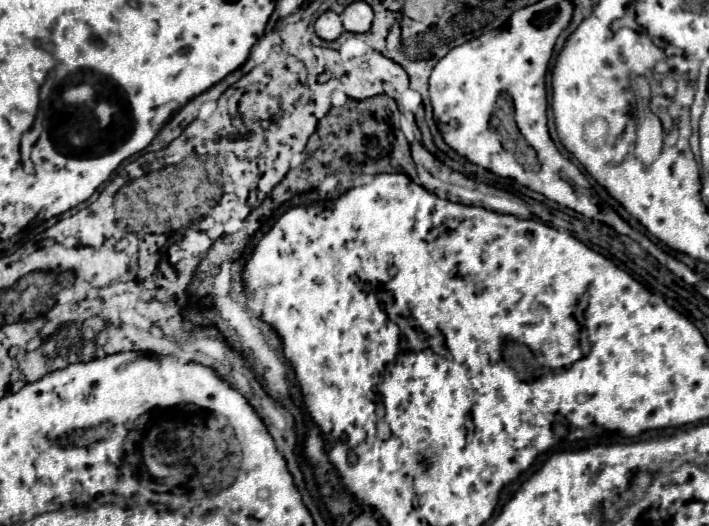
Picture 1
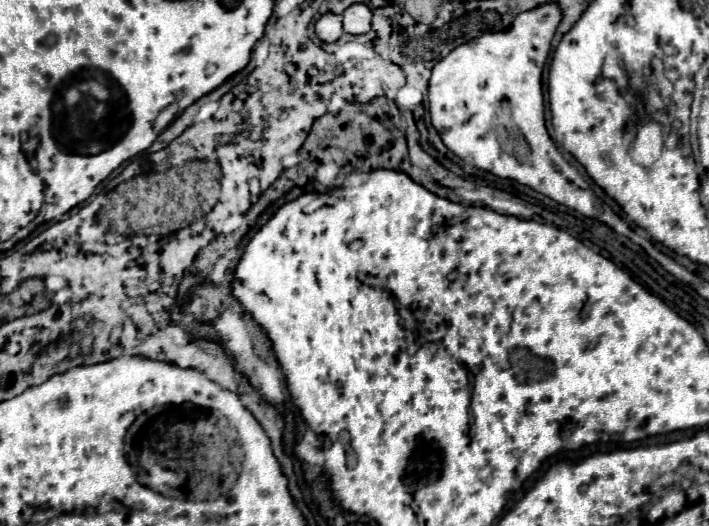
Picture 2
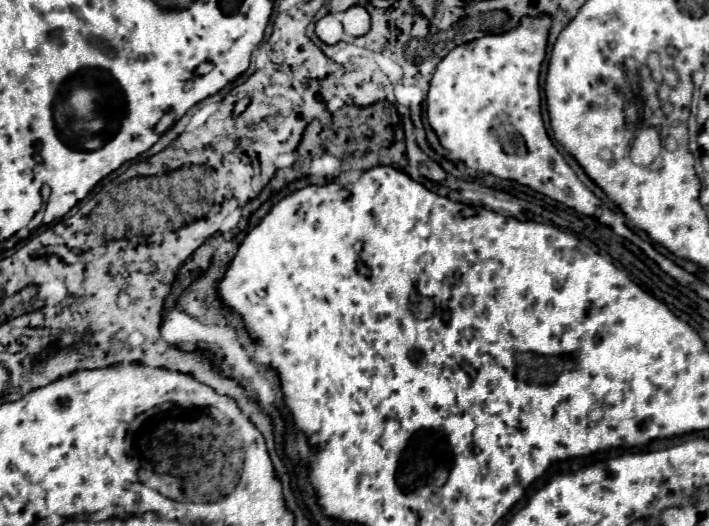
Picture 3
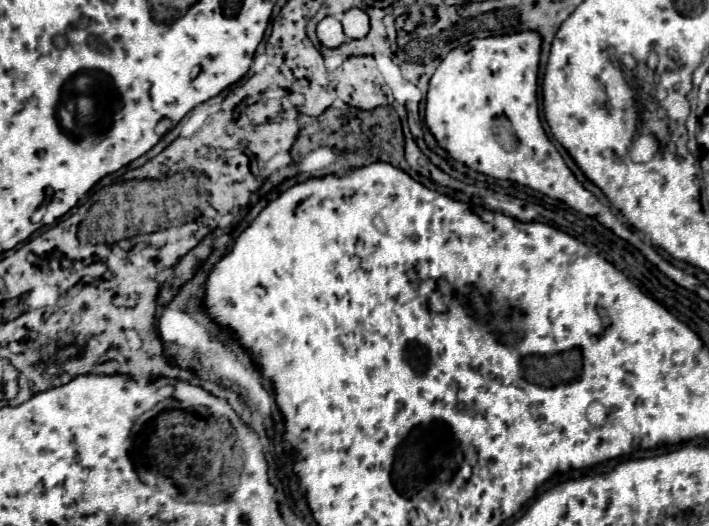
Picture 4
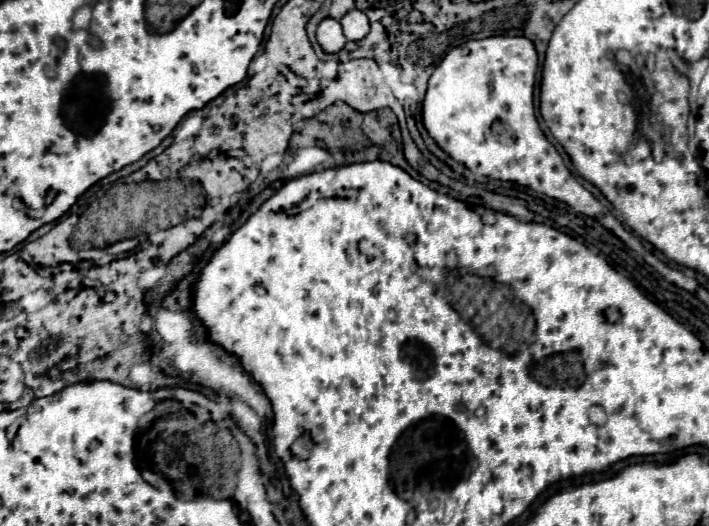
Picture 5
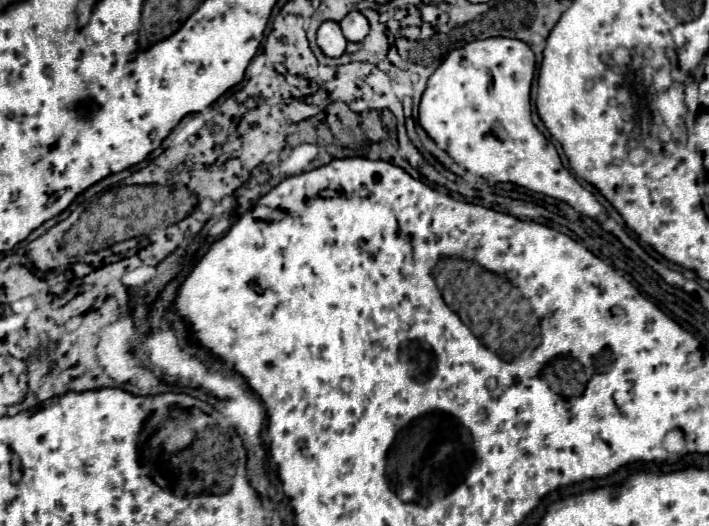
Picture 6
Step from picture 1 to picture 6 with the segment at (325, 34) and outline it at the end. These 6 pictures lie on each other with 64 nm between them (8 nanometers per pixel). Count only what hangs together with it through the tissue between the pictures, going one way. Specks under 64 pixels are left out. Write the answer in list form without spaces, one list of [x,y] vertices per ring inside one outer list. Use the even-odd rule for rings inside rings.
[[[324,22],[318,28],[316,42],[318,42],[320,50],[330,58],[340,58],[346,52],[346,44],[348,44],[348,40],[344,38],[344,34],[336,22]]]

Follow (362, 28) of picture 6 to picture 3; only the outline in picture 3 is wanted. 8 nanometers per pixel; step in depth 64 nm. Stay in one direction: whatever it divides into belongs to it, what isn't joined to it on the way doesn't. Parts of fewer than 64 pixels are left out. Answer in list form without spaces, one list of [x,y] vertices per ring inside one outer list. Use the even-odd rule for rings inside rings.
[[[352,6],[340,14],[340,22],[348,36],[364,36],[370,30],[370,14],[362,6]]]

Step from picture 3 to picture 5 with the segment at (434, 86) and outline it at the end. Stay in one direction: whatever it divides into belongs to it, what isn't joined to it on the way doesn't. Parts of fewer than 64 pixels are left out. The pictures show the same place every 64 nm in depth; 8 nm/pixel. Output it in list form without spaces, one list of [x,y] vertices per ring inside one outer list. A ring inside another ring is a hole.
[[[490,36],[484,40],[470,40],[450,50],[444,56],[444,62],[436,66],[434,74],[428,80],[428,92],[422,102],[424,128],[444,152],[448,152],[456,162],[464,164],[468,170],[494,178],[494,180],[516,182],[517,185],[532,188],[534,192],[542,192],[550,198],[562,200],[568,206],[576,208],[576,212],[580,214],[596,216],[604,210],[604,206],[578,184],[578,180],[564,166],[558,150],[546,140],[546,136],[538,128],[538,120],[534,116],[534,102],[532,102],[536,68],[538,68],[538,54],[536,54],[534,42],[528,38]],[[494,120],[504,120],[508,124],[508,128],[514,134],[516,144],[500,144],[494,138],[492,134]]]

